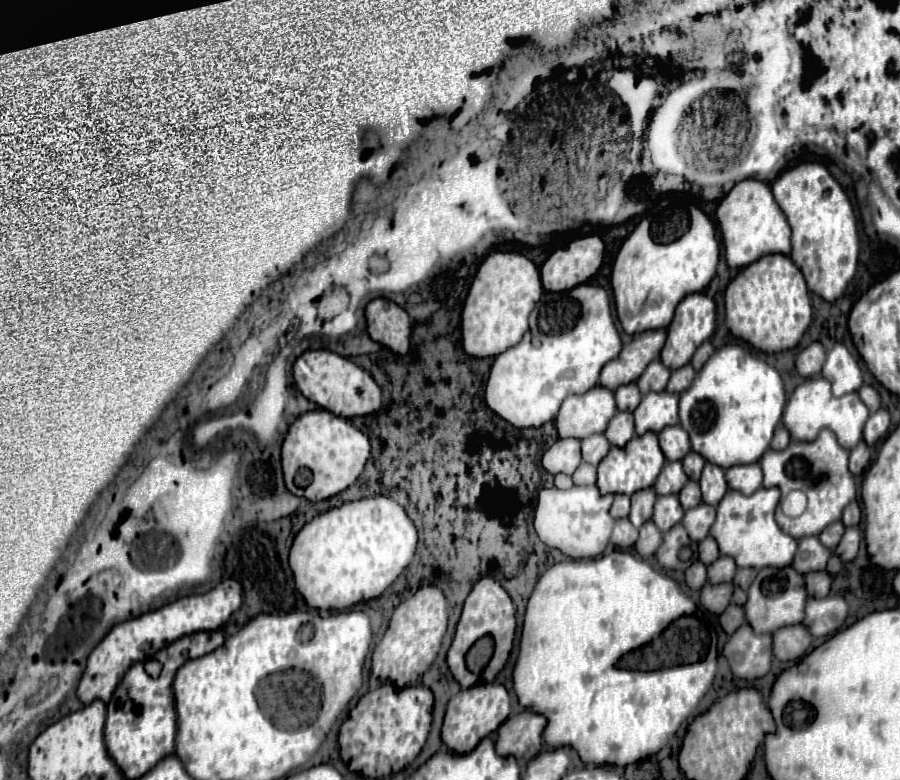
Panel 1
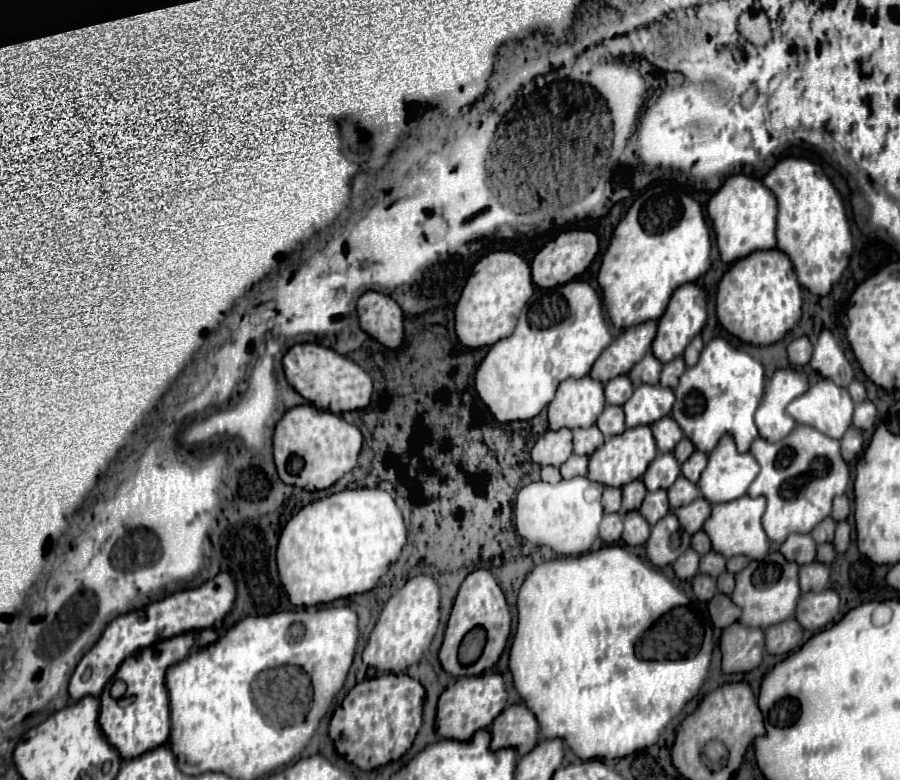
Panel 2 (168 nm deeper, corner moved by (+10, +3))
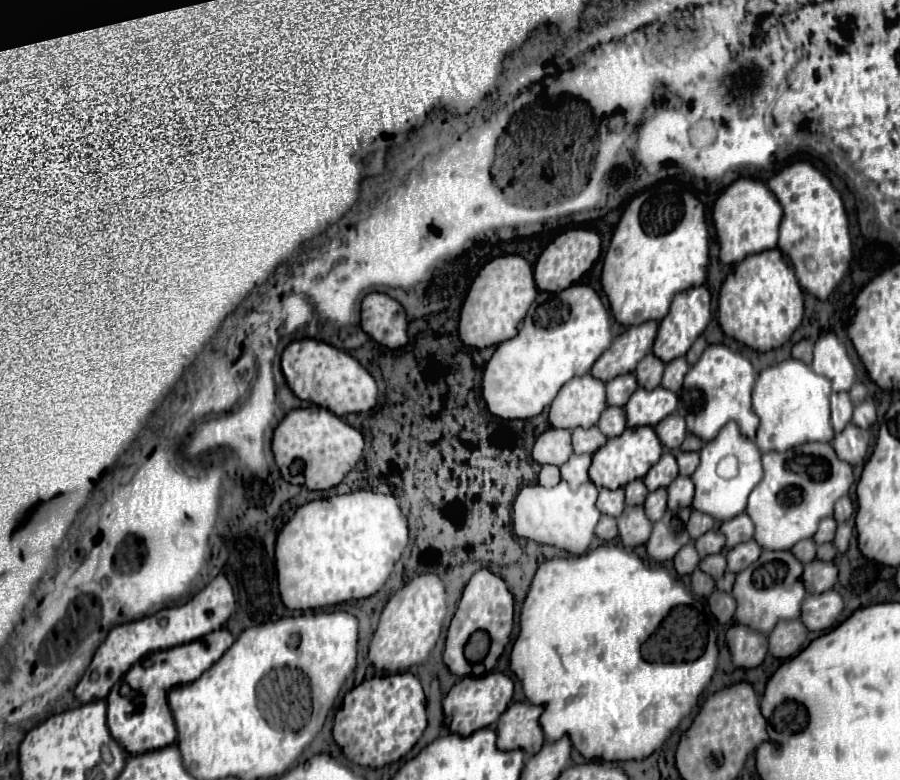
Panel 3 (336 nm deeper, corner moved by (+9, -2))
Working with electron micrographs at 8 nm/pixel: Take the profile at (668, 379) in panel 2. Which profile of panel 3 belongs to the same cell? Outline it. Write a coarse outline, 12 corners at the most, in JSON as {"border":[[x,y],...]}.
{"border":[[686,357],[668,363],[662,387],[678,393],[688,369]]}

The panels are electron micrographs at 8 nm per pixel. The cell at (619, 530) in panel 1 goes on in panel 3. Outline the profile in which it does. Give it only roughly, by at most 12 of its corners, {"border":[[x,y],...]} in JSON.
{"border":[[602,515],[596,535],[604,541],[618,537],[616,519]]}

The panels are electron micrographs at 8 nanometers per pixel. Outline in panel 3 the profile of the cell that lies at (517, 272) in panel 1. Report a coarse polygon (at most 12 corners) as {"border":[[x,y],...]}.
{"border":[[498,257],[474,279],[460,339],[490,347],[518,333],[536,299],[532,267]]}

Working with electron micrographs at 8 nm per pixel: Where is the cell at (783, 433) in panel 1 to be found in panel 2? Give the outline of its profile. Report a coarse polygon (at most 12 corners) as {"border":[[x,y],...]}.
{"border":[[777,370],[755,424],[779,442],[795,428],[785,408],[807,388],[805,372]]}

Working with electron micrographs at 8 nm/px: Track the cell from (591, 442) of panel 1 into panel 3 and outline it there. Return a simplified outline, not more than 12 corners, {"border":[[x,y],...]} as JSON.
{"border":[[576,427],[572,445],[576,455],[594,453],[606,443],[598,427]]}

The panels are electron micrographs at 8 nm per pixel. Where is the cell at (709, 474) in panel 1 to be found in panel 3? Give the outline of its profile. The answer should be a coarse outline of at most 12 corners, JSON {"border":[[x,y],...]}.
{"border":[[676,451],[680,475],[692,475],[700,463],[698,453]]}

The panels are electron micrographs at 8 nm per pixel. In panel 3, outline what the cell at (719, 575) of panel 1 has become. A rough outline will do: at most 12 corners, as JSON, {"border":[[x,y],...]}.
{"border":[[724,553],[704,557],[700,569],[714,579],[726,571]]}

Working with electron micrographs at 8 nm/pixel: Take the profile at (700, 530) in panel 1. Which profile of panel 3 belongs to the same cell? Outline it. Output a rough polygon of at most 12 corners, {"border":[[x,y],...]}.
{"border":[[692,511],[688,521],[690,539],[698,539],[716,527],[710,515]]}

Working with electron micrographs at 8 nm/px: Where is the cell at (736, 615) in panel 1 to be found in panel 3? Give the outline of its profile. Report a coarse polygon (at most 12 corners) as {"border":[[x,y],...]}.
{"border":[[714,589],[708,607],[718,623],[732,621],[736,599]]}

